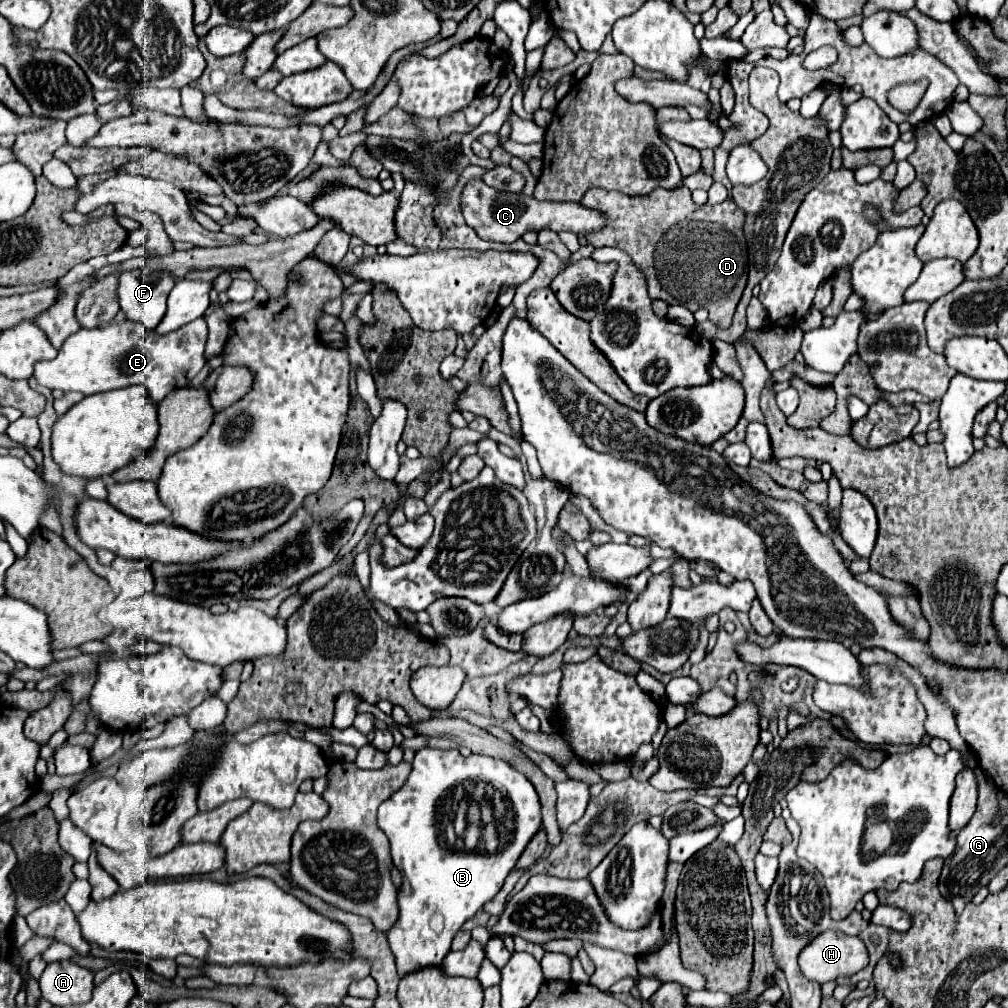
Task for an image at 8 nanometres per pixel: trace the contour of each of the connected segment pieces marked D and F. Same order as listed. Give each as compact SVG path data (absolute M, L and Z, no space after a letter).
M592 188L584 194L582 204L602 210L608 216L608 224L600 232L586 236L588 244L614 246L628 252L634 266L642 268L646 276L650 298L680 304L690 312L706 308L710 312L710 322L722 330L730 328L748 278L748 252L742 234L744 212L732 200L710 208L692 208L688 188L678 188L674 192L654 188L650 196L626 196L622 192Z
M126 270L118 276L120 310L128 320L156 328L166 314L166 298L176 284L176 276L168 270Z

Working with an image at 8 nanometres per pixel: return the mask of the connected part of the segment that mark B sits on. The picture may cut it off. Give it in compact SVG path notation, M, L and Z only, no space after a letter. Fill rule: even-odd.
M424 746L416 752L406 784L380 804L378 826L388 836L392 860L402 874L398 890L400 914L386 936L396 956L398 974L404 976L418 966L442 964L462 924L500 892L504 878L542 826L542 814L532 782L504 760L480 754L462 756L456 748L440 750ZM472 780L482 780L496 788L490 786L490 798L484 798L490 806L500 804L500 792L504 792L508 800L508 820L504 820L504 832L508 832L508 836L506 840L498 840L498 846L490 852L466 852L464 832L458 828L458 794L468 794L466 786L476 786Z

